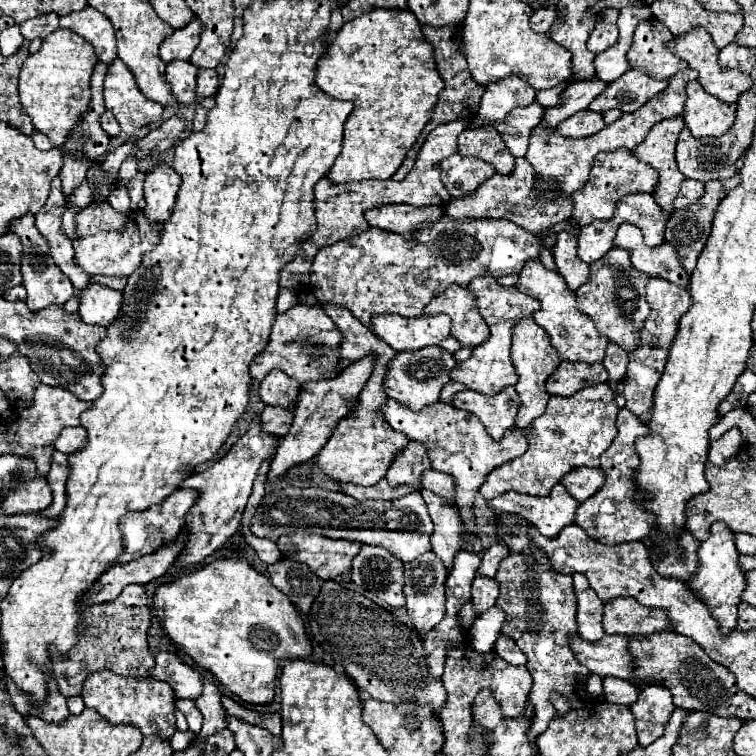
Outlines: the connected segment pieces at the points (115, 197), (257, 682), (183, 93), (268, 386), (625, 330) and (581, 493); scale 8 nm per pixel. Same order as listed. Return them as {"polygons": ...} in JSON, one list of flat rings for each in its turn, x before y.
{"polygons":[[[115,185,109,193,109,199,111,207,119,213,129,213,129,195,127,195,127,187,125,185]],[[217,559,173,583,161,585,153,603,155,615,181,651,193,657,203,669,211,671,233,695,249,705,271,703,283,665,291,659,307,659,311,655,311,641,299,611,285,593,273,587,267,577,259,575,243,559]],[[171,61,167,63,167,83,171,85,179,103,195,103,195,87,197,87,197,67,189,61]],[[273,369,259,385,259,397,265,405,277,405,283,409,291,409,297,405,299,385,281,369]],[[613,247,609,253,605,253,599,261,591,263,589,267,591,275,587,283,575,291,577,309,587,317,591,317,599,333,605,335,609,341,617,343,625,351,637,349,641,325,645,323,647,313,651,311,645,299,645,285,649,277,631,265,629,249,623,247]],[[577,467,561,479,561,485,565,485,565,489,579,503,589,499,593,493,597,493,597,489,601,489,601,483,603,483,603,473,591,467]]]}

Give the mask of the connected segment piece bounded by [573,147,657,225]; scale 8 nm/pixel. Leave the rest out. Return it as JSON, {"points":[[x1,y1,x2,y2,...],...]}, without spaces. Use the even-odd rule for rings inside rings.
{"points":[[615,149,609,153,597,153,593,159,589,181,581,187,581,191,573,193,575,209,573,209,573,221,577,225,587,225,595,219,611,219,617,201,623,195,629,193,653,193,657,185,657,171,653,167,633,159,633,153,629,149]]}

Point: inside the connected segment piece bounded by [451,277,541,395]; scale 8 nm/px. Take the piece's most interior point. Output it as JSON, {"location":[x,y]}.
{"location":[489,369]}

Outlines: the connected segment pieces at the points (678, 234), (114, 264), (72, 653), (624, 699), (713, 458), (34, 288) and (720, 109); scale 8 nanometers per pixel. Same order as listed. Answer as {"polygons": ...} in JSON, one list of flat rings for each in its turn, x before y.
{"polygons":[[[733,175,731,179,725,179,725,181,707,181,705,183,705,193,699,201,695,201,693,205,689,205,687,209,679,209,675,211,669,221,667,221,667,229,665,229,665,241,675,245,677,251,679,251,679,257,681,257,681,263,685,265,685,269,691,273,695,269,695,263,697,263,697,257,701,253,701,249,705,247,707,243,707,237,711,233,711,221,713,221,713,215,715,215,715,209,719,205,719,201,729,193,729,189,737,187,739,185,739,175]],[[143,211,129,213,125,233,105,233,101,237,79,237,79,239,75,239,73,241,75,261,89,275,127,277,141,265,143,255,149,253,161,241,159,235,161,235,161,227,159,225,149,225,149,221,145,221]],[[129,585,115,601,89,607,81,613,81,617,83,619,77,627,81,629,77,645,73,645,73,649,69,649,65,655,59,655,55,649,49,649,53,673,65,697,79,695,85,677,89,673,95,673,97,669,109,669,117,675,149,677,149,671,155,665,153,655,147,647,147,629,151,625,153,613,145,585]],[[605,677,603,679,603,687,605,687,605,699,609,703,621,703,621,705,631,705,634,703,639,694,639,688,629,685,629,681,625,679,615,679,615,677]],[[737,427,729,429,721,439,713,441,711,443,711,449,709,449,709,461,715,463,715,465,723,465,725,461,729,461,741,447,741,433]],[[25,213,23,217,11,221,9,233,15,233,19,239,21,239,21,275,23,275,23,287,27,289,27,307,31,311,39,311,39,309,45,309,47,305,63,305,73,293,73,285,69,285,69,277,65,277,57,265,53,263,53,257,49,253,49,245,45,241,45,237,41,237,41,233,37,231,35,227,35,215,33,213]],[[699,81,687,85,685,125,693,137,721,137,735,121,735,107,709,95]]]}

